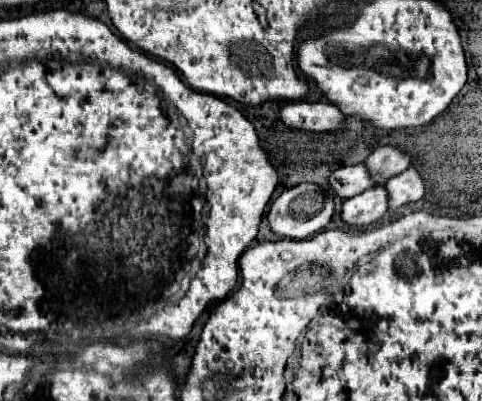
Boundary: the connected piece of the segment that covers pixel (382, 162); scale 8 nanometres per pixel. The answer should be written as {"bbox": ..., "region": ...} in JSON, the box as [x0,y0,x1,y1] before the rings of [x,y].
{"bbox":[367,145,413,183],"region":[[[381,145],[367,157],[367,167],[377,175],[379,183],[385,183],[389,177],[405,171],[411,163],[413,155],[393,145]]]}

